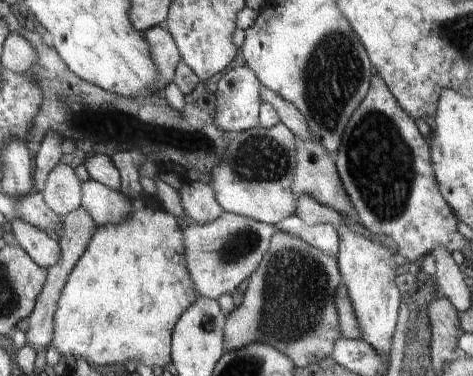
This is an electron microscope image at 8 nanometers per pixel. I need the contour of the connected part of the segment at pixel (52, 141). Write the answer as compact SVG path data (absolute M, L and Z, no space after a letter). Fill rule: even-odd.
M48 132L41 141L37 152L33 155L34 184L40 193L46 185L46 178L49 172L57 166L63 153L61 143L65 140L56 132Z

